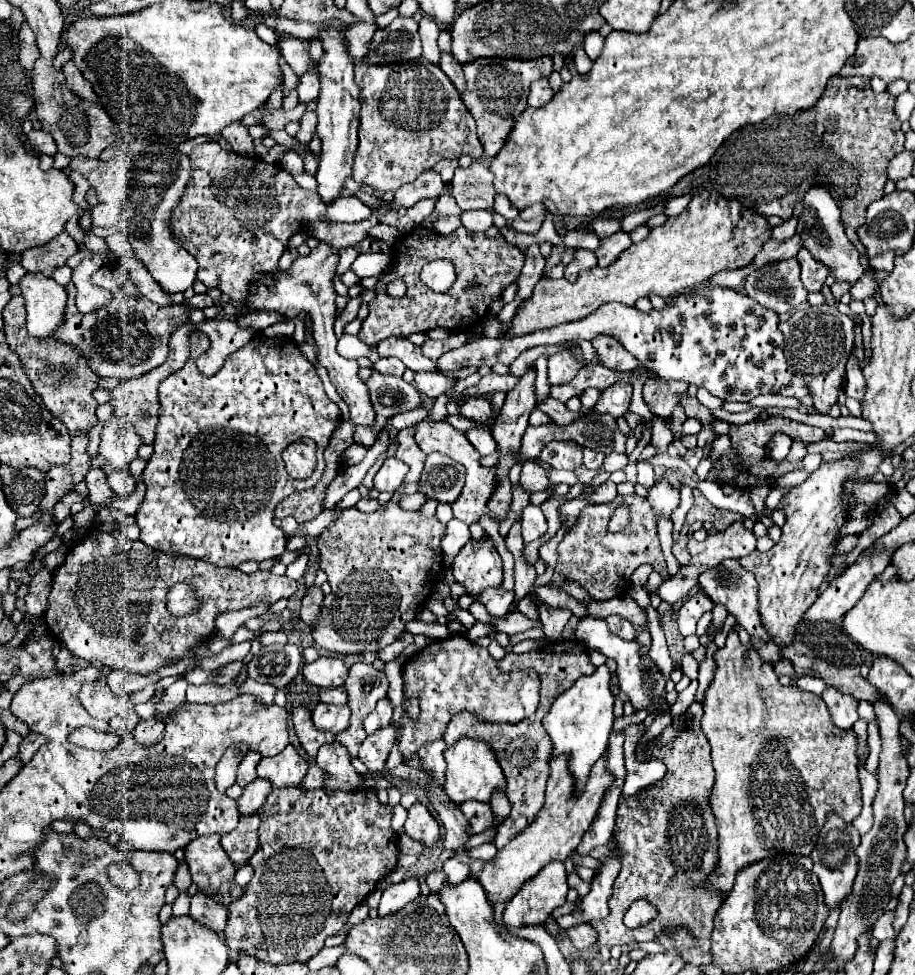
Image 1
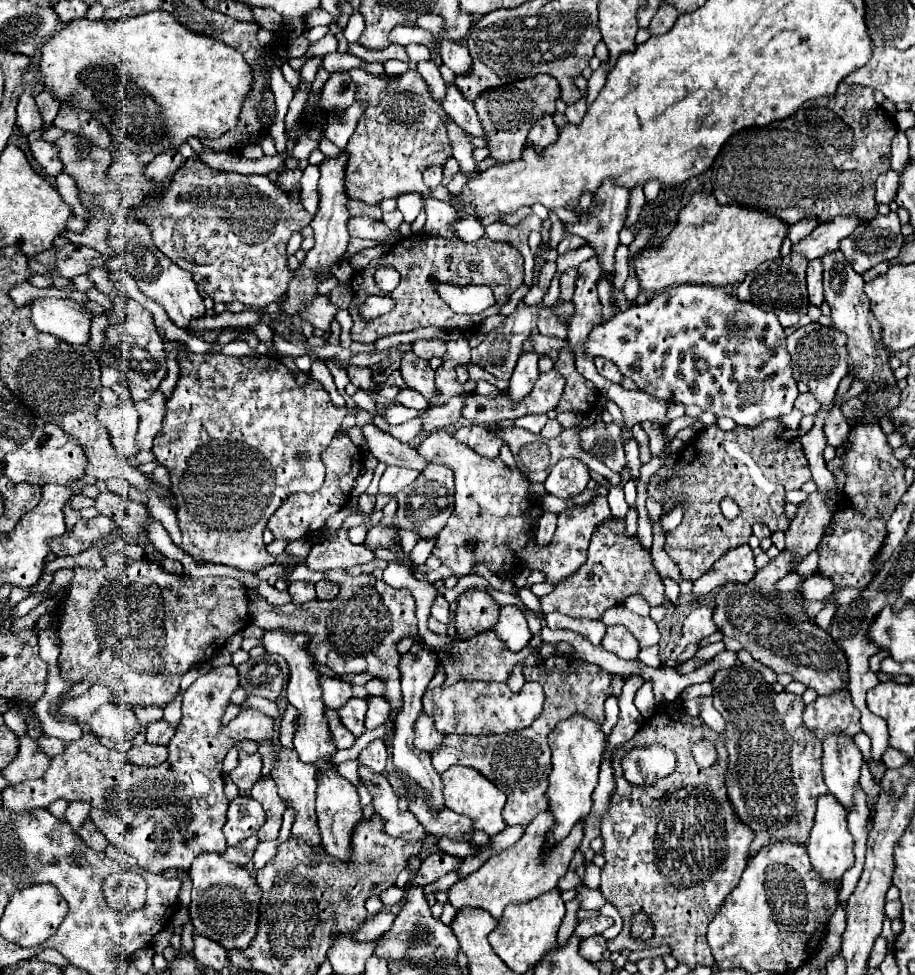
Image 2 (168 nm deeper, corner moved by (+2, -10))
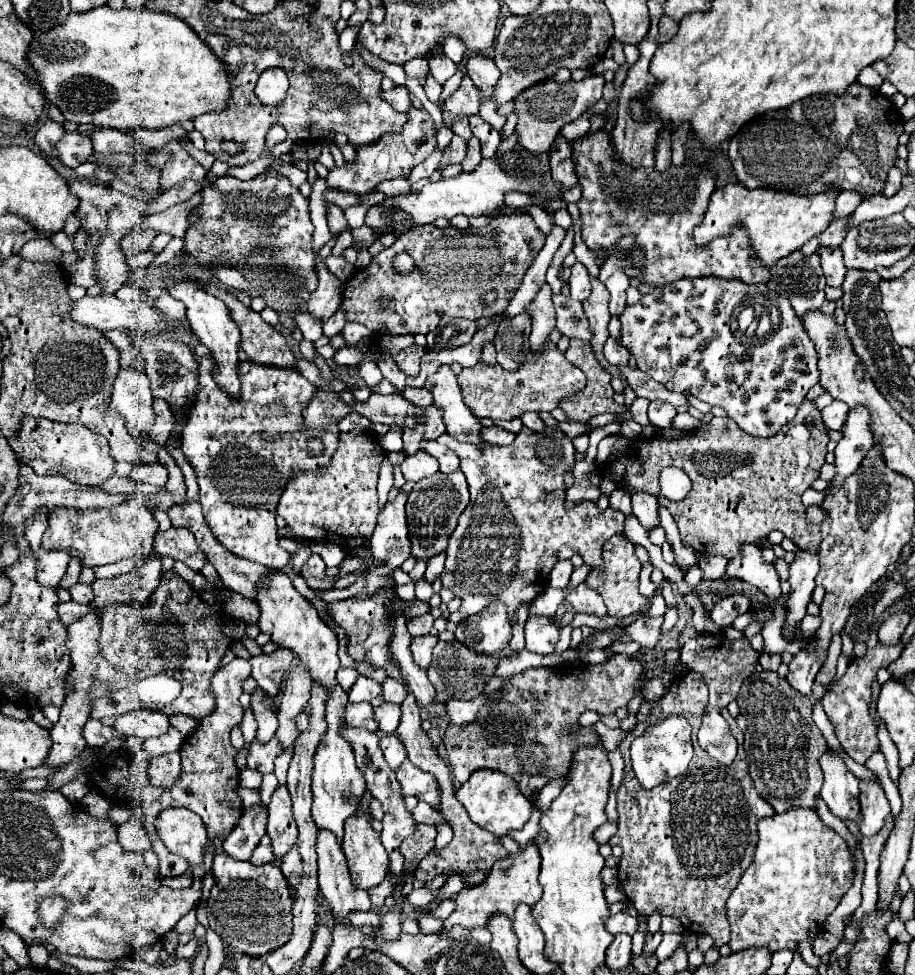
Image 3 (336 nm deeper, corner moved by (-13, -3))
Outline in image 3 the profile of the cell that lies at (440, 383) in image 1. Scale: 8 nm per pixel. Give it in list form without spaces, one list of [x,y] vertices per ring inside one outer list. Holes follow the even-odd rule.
[[[405,387],[403,389],[403,397],[409,399],[411,403],[415,405],[421,405],[421,407],[429,407],[433,403],[433,397],[431,397],[431,391],[425,389],[425,387]]]

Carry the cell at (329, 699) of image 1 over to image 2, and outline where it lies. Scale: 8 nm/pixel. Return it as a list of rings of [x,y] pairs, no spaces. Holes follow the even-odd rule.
[[[350,698],[346,706],[342,706],[338,710],[344,726],[354,734],[360,736],[364,734],[364,716],[366,716],[366,700],[358,700],[358,698]]]

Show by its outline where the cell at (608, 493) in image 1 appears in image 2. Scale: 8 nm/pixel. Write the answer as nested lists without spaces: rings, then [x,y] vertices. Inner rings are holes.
[[[444,430],[432,432],[418,446],[418,454],[428,462],[448,466],[456,476],[456,508],[448,518],[446,528],[438,534],[434,546],[434,556],[452,570],[454,578],[472,574],[472,566],[480,562],[486,564],[492,574],[498,574],[504,564],[514,564],[516,568],[526,564],[532,570],[544,572],[548,582],[564,580],[572,576],[588,558],[588,544],[594,528],[612,518],[608,500],[604,496],[596,496],[596,500],[559,513],[552,542],[548,546],[540,546],[536,542],[536,530],[542,516],[542,506],[540,502],[532,502],[528,496],[530,482],[520,470],[508,468],[500,458],[488,460],[472,452],[472,448],[460,444]]]

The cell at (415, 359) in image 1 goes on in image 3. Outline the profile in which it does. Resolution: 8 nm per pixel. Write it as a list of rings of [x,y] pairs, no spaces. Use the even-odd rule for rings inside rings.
[[[449,365],[439,367],[437,373],[427,377],[425,387],[433,393],[435,405],[445,411],[443,417],[445,417],[447,433],[451,437],[455,437],[457,441],[481,443],[481,439],[479,439],[481,425],[479,425],[477,417],[471,413],[471,409],[467,409],[467,405],[461,397],[461,389],[457,385],[457,377],[451,371],[451,367]]]

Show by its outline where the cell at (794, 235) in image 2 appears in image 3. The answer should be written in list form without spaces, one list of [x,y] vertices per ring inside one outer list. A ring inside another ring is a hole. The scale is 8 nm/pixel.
[[[841,191],[841,193],[837,195],[837,199],[835,199],[835,211],[833,211],[833,217],[835,217],[835,219],[849,217],[849,215],[857,209],[859,203],[861,203],[859,193],[855,193],[855,191]]]

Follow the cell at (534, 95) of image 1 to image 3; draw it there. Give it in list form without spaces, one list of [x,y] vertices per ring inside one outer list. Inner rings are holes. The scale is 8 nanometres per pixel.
[[[561,133],[555,137],[555,143],[547,151],[551,177],[555,181],[563,183],[563,189],[571,189],[577,183],[575,171],[573,171],[573,153],[571,151],[573,151],[571,141],[567,141]]]

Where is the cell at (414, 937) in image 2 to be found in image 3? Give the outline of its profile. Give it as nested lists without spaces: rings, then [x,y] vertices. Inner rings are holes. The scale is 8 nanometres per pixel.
[[[441,825],[441,827],[437,827],[437,839],[435,839],[435,847],[431,849],[431,853],[439,853],[443,847],[447,847],[447,843],[451,841],[451,837],[453,837],[453,831],[451,831],[451,827],[449,825]]]

